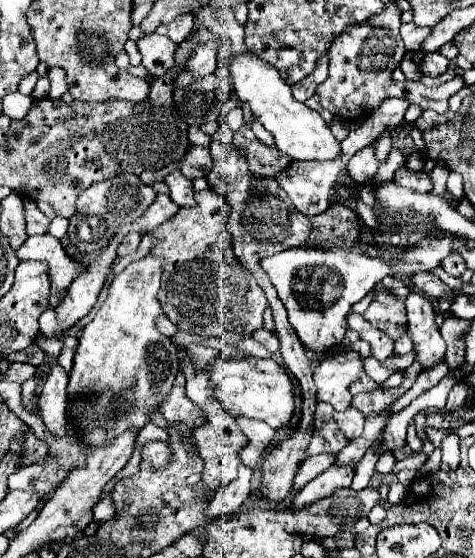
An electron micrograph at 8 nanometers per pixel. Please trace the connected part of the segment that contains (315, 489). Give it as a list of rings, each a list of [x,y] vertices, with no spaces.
[[[331,465],[327,471],[317,475],[313,481],[305,485],[305,491],[299,491],[297,497],[289,507],[293,509],[303,509],[305,505],[331,495],[339,487],[349,487],[351,479],[355,475],[355,465]]]

